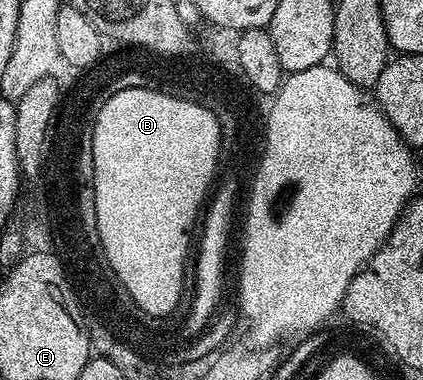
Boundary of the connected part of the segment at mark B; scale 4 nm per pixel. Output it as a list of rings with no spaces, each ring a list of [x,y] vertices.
[[[150,88],[124,89],[104,101],[95,119],[92,153],[96,225],[99,227],[102,251],[124,289],[131,294],[132,301],[157,319],[165,320],[166,315],[173,316],[178,310],[184,265],[191,254],[190,226],[198,210],[199,215],[203,210],[221,151],[222,135],[218,119],[202,101],[168,96]]]

